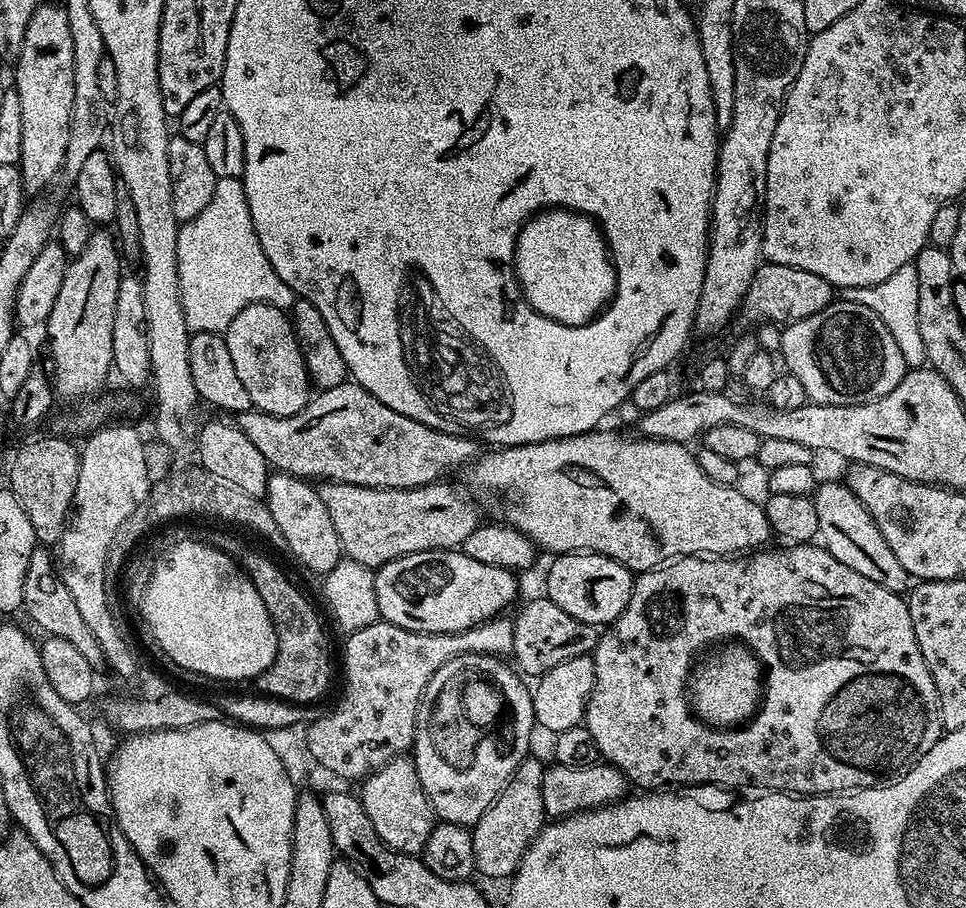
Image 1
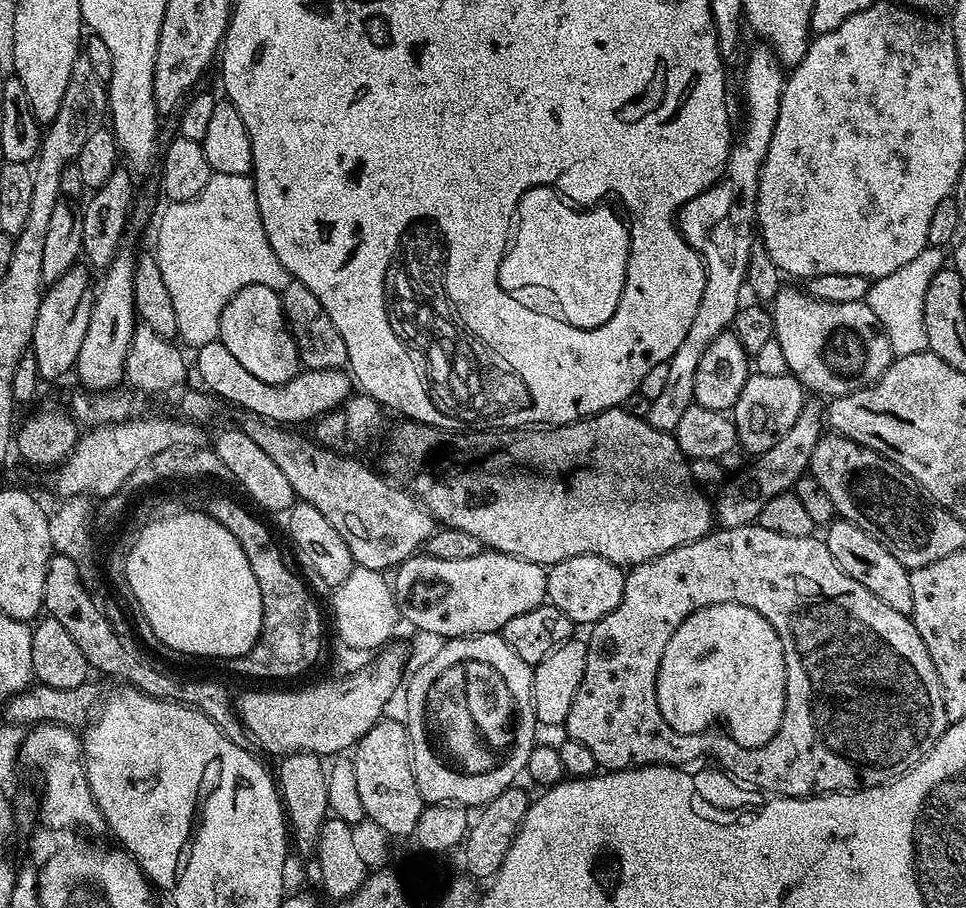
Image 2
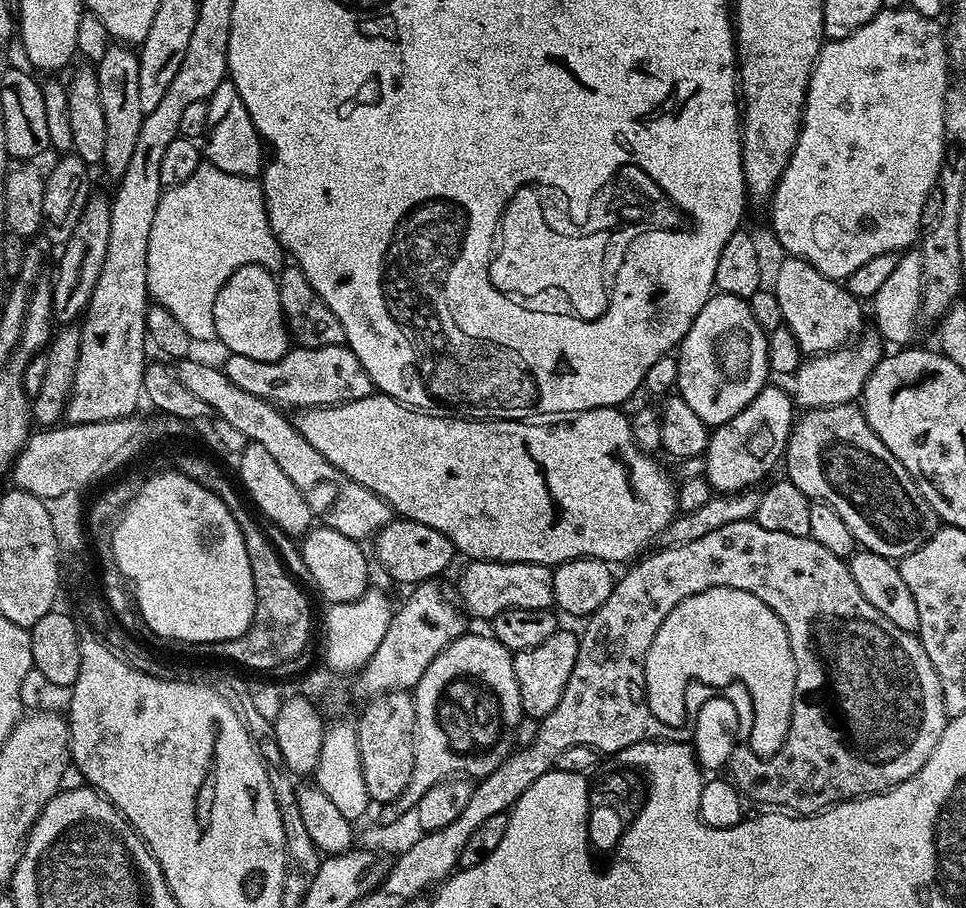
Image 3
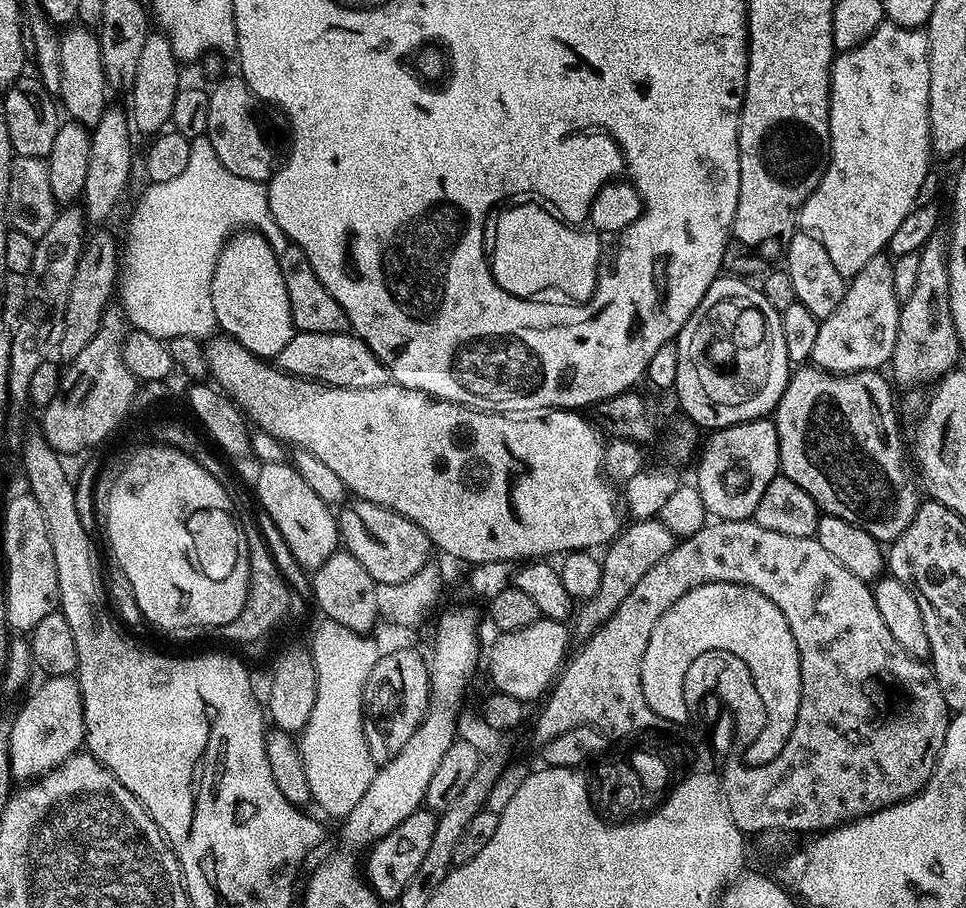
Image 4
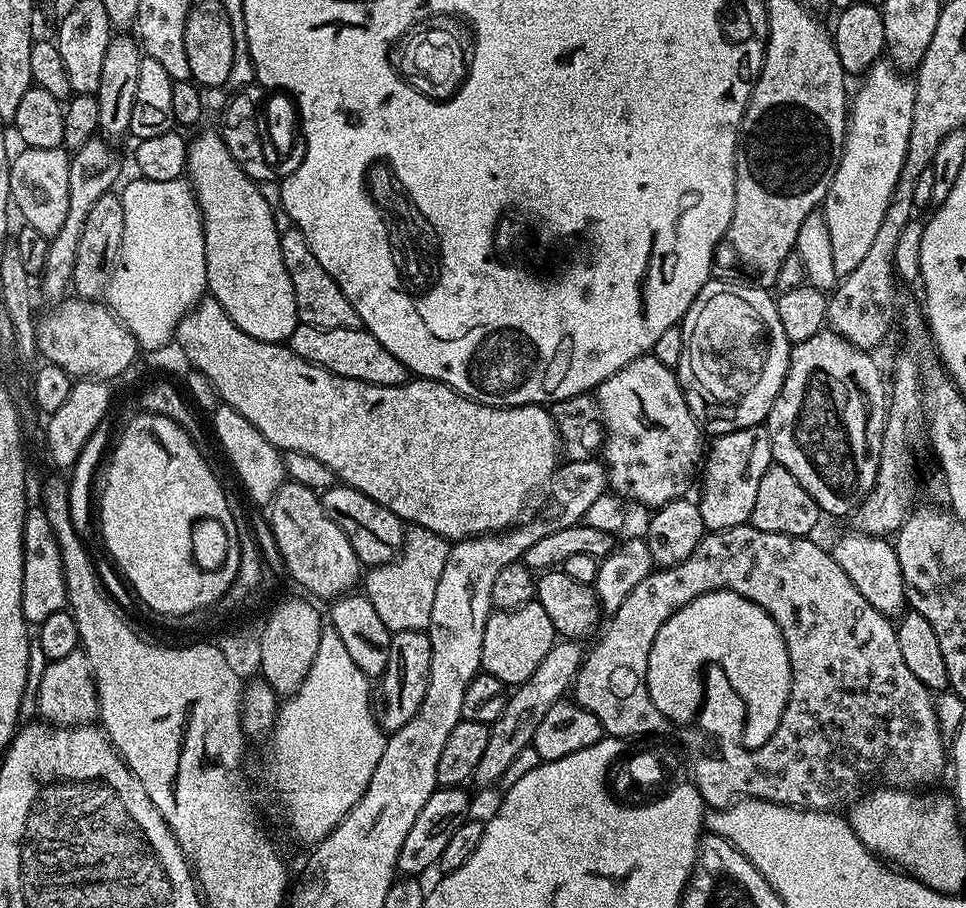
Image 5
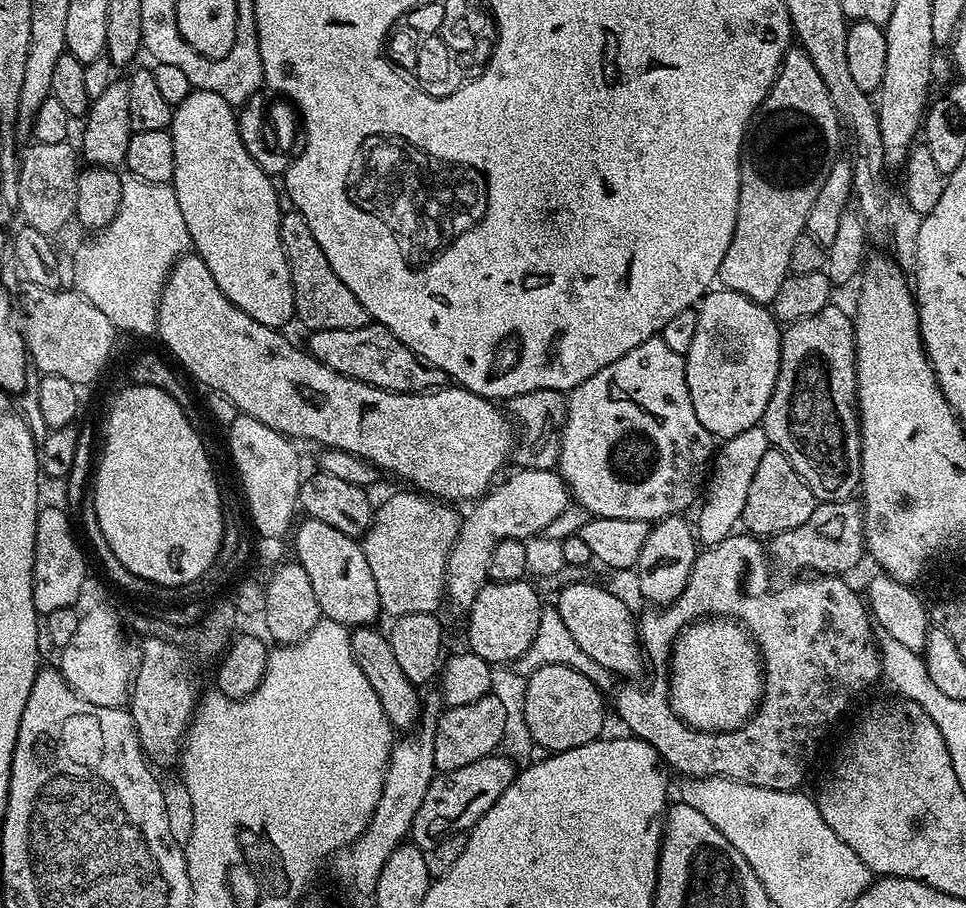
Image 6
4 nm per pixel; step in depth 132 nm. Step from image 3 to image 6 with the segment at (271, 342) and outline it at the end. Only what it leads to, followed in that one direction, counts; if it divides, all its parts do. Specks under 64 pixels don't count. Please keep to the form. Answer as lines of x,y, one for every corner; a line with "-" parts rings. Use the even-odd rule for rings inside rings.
194,90
182,103
175,105
170,131
174,142
174,174
172,189
176,192
178,206
182,206
182,218
186,218
186,230
192,239
195,255
206,262
206,270
214,274
218,290
234,302
254,322
270,326
277,330
283,324
293,323
296,315
296,299
290,278
290,266
282,250
280,237
280,217
277,185
273,177
268,176
250,158
246,146
242,146
242,134
238,134
238,112
233,105
210,90

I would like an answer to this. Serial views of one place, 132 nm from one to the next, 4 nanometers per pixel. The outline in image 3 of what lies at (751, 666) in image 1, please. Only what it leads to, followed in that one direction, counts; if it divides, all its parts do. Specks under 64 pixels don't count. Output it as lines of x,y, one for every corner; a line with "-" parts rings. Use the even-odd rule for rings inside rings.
702,590
678,602
678,606
666,614
666,622
658,626
658,634
654,634
654,642
650,642
650,651
646,654
646,676
650,676
650,684
656,686
656,680
652,678
658,672
660,654
666,658
668,652
678,652
672,654
672,658
686,660
686,650
692,652
690,660
696,662
694,670
706,680
724,684
732,677
743,677
753,694
761,698
772,696
772,712
760,709
756,729
752,731
752,740
747,747
762,757
778,754
790,730
796,681
794,654
782,618
778,618
762,598
754,598
754,594
746,590

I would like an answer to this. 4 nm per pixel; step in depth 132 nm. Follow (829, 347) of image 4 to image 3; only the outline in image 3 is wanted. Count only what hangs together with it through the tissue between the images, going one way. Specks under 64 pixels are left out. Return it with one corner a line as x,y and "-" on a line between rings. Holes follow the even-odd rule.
868,331
845,347
824,352
820,356
801,359
798,370
790,377
790,383
792,383
790,396
797,409
842,406
859,401
863,397
864,387
874,366
878,366
878,362
886,352
885,341
875,331

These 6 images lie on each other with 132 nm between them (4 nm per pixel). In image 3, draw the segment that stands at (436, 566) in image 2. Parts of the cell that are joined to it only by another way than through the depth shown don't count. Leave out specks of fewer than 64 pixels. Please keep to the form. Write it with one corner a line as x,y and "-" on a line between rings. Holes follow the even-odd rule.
474,560
467,566
469,568
460,576
459,603
469,617
477,616
478,619
488,622
507,608
522,606
525,610
538,610
552,608
556,603
552,581
553,569
549,565
503,564
497,560

